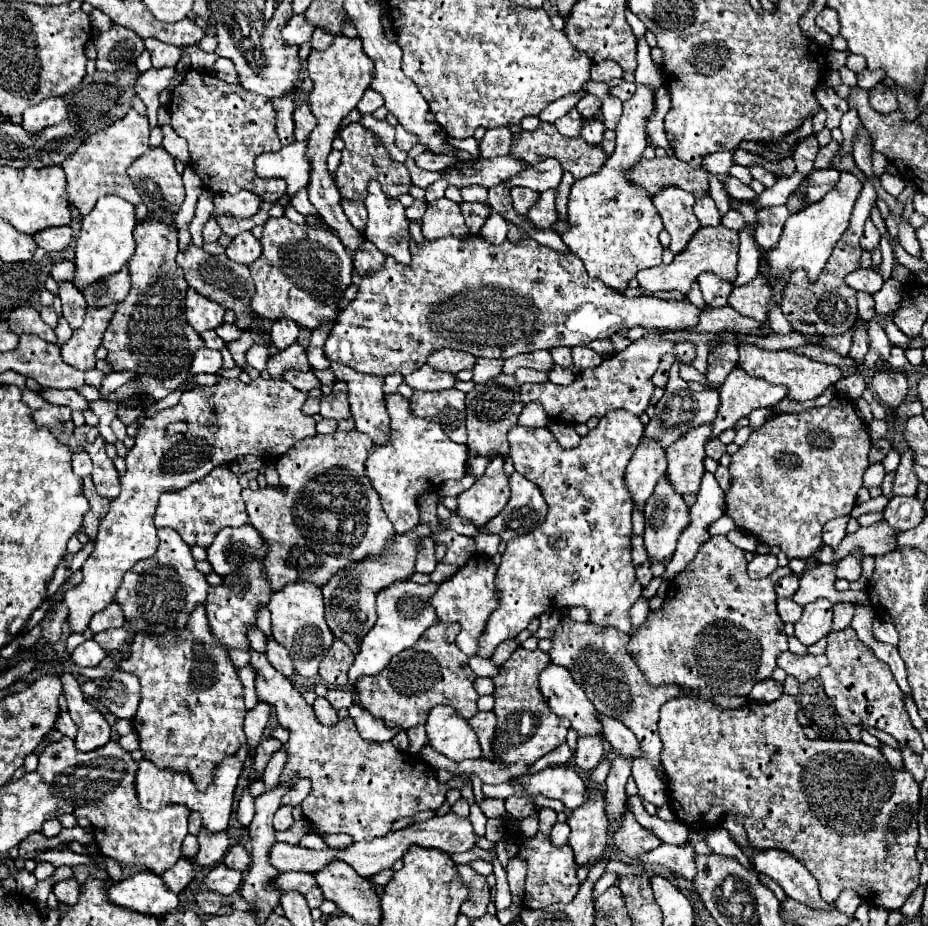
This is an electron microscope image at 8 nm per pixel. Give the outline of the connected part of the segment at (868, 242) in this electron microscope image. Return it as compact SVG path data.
M868 220L866 228L864 228L864 234L862 234L862 240L860 240L860 246L862 246L862 250L872 252L872 250L878 248L878 242L880 242L880 232L872 224L872 220Z

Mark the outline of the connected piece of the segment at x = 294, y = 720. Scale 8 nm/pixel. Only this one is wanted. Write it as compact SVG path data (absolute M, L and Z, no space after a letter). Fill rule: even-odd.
M254 650L250 654L252 654L250 662L258 670L256 690L258 690L260 702L268 702L276 712L278 724L290 732L290 738L286 742L286 756L288 758L286 758L284 770L280 774L280 784L282 786L292 786L294 776L296 778L306 778L306 768L312 768L312 790L302 800L302 814L320 832L348 834L352 840L380 838L380 836L386 836L390 832L392 822L396 822L398 818L414 816L416 812L422 812L422 810L438 810L446 800L446 790L448 788L458 788L458 790L462 788L462 784L464 784L462 778L440 784L438 778L428 770L432 766L428 766L424 760L412 756L410 752L394 748L392 742L376 744L376 742L360 740L360 734L358 734L356 724L354 724L352 718L338 720L334 726L320 724L318 718L314 716L312 706L306 704L306 700L292 686L292 682L286 676L282 676L276 668L272 668L272 664L268 662L268 658L264 654L258 654Z

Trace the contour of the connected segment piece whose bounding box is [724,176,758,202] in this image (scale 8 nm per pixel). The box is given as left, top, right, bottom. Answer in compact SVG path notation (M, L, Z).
M728 176L726 178L726 192L732 196L732 198L738 198L738 200L748 200L748 202L754 202L758 200L758 194L754 190L750 190L746 184L740 184L740 180Z

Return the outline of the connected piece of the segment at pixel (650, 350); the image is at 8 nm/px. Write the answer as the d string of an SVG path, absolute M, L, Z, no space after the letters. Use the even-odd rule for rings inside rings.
M646 334L640 340L634 340L626 350L616 352L610 360L604 360L600 366L582 370L570 386L556 386L552 382L522 384L520 396L524 404L532 400L542 402L550 418L566 424L584 424L588 418L592 416L602 418L606 412L614 408L626 408L628 412L638 416L648 408L648 402L654 392L652 376L658 370L662 356L668 352L678 356L678 360L684 364L692 364L696 358L696 346L692 342L666 342L660 334ZM610 388L618 388L618 390L610 390Z

